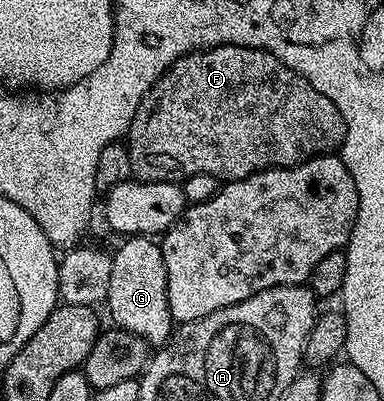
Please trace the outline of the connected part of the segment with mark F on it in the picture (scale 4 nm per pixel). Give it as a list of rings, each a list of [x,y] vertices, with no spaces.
[[[219,44],[215,48],[205,48],[202,52],[188,52],[176,64],[168,68],[167,73],[145,94],[145,98],[139,104],[137,114],[131,123],[131,129],[127,131],[125,143],[129,150],[129,162],[131,163],[131,175],[138,181],[145,183],[161,182],[176,183],[188,180],[193,174],[213,174],[221,182],[228,180],[244,180],[255,172],[264,172],[267,168],[292,168],[298,164],[304,164],[306,160],[312,160],[314,156],[326,156],[342,149],[343,139],[347,133],[347,123],[343,121],[343,115],[307,81],[300,72],[285,66],[281,58],[277,58],[264,48],[246,48],[236,44]]]

